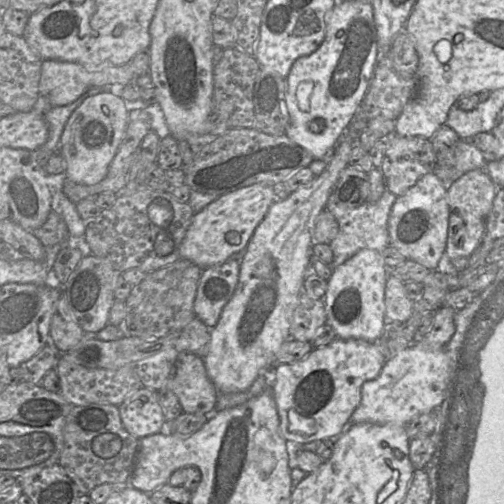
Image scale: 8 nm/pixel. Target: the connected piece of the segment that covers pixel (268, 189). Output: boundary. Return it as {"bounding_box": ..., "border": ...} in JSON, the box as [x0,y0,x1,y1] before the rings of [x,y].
{"bounding_box":[180,183,275,269],"border":[[[257,183],[226,193],[194,214],[180,247],[180,258],[202,269],[222,264],[246,250],[256,228],[275,202],[274,186]]]}

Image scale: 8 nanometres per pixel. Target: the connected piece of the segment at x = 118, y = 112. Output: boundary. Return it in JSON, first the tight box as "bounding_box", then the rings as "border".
{"bounding_box":[60,91,129,185],"border":[[[103,91],[87,97],[71,114],[60,141],[68,179],[83,185],[102,181],[124,140],[128,119],[129,111],[120,95]]]}

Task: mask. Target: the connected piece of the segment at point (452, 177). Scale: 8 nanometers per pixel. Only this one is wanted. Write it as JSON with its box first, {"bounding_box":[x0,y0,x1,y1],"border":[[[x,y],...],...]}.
{"bounding_box":[434,139,486,190],"border":[[[460,139],[455,147],[454,167],[443,169],[436,164],[434,172],[448,190],[458,178],[475,169],[486,169],[485,158],[473,141]]]}

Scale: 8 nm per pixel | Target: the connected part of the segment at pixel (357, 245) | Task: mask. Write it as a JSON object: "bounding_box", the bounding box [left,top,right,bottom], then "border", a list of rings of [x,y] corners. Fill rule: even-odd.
{"bounding_box":[326,189,397,270],"border":[[[386,189],[375,203],[365,202],[356,208],[346,208],[339,207],[334,202],[334,191],[332,192],[326,208],[334,215],[339,225],[337,236],[330,244],[334,255],[330,265],[333,270],[362,249],[373,249],[382,253],[390,245],[388,221],[396,199],[397,197]]]}

